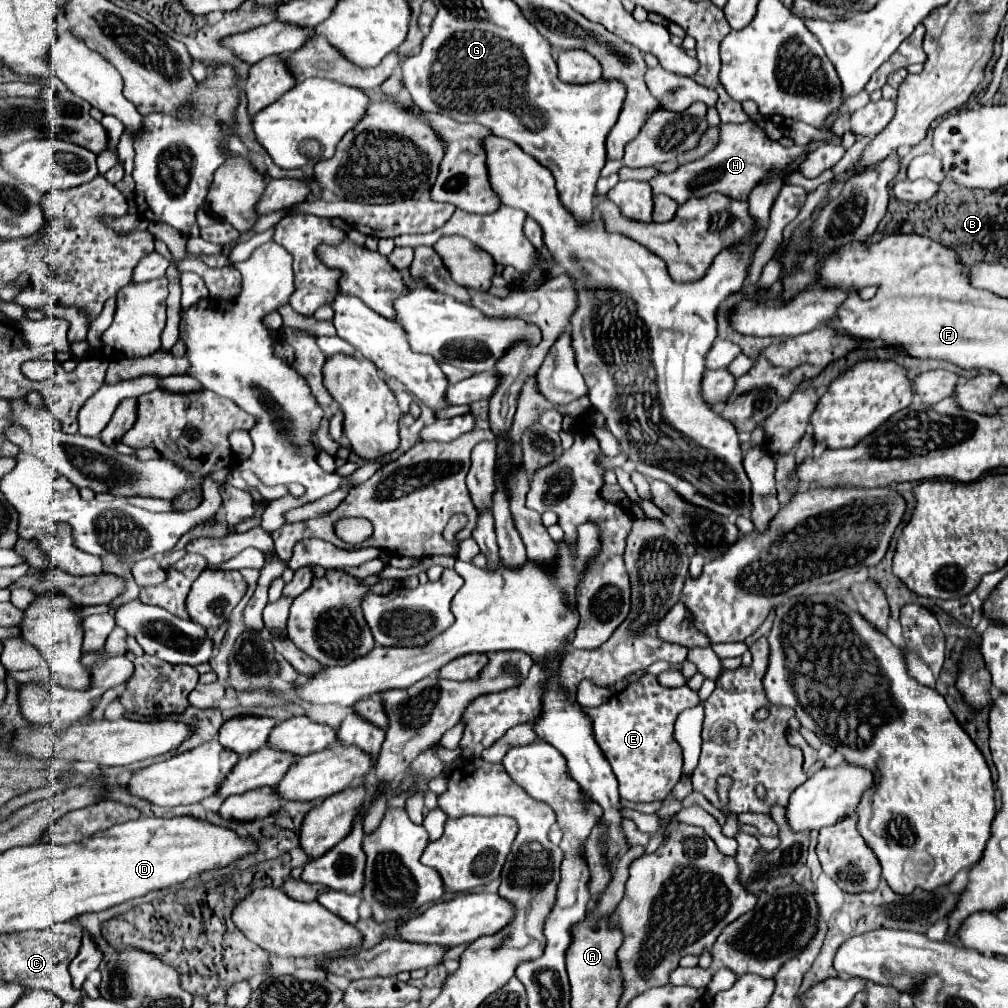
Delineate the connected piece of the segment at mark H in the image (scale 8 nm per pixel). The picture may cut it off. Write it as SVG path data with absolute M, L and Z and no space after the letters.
M754 122L744 124L720 124L720 140L712 152L704 158L694 160L690 164L678 166L672 174L658 174L650 180L654 194L666 194L678 204L684 204L690 198L708 196L710 192L720 192L732 200L748 200L750 192L772 172L784 172L802 152L813 151L824 140L816 140L805 146L794 145L789 148L780 146L778 142L770 140Z

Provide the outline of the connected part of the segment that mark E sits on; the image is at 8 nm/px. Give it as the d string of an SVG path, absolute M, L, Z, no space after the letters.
M644 674L638 682L614 694L608 702L596 708L582 708L582 712L592 718L594 738L620 782L620 796L624 800L664 800L672 790L672 780L680 780L682 748L674 740L674 722L682 710L696 704L698 694L688 686L664 688L658 684L656 676Z

